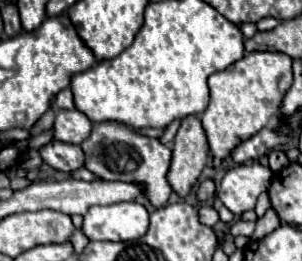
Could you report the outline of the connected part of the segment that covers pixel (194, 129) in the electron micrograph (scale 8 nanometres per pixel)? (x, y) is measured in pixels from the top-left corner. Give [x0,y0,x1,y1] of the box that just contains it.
[167,116,207,198]

